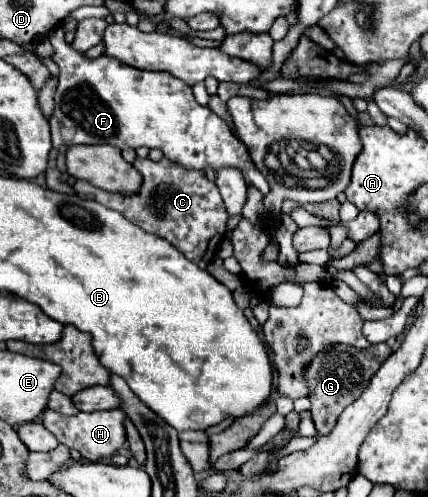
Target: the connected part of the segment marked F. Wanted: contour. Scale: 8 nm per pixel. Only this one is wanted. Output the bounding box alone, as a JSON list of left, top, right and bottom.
[48,26,268,194]

